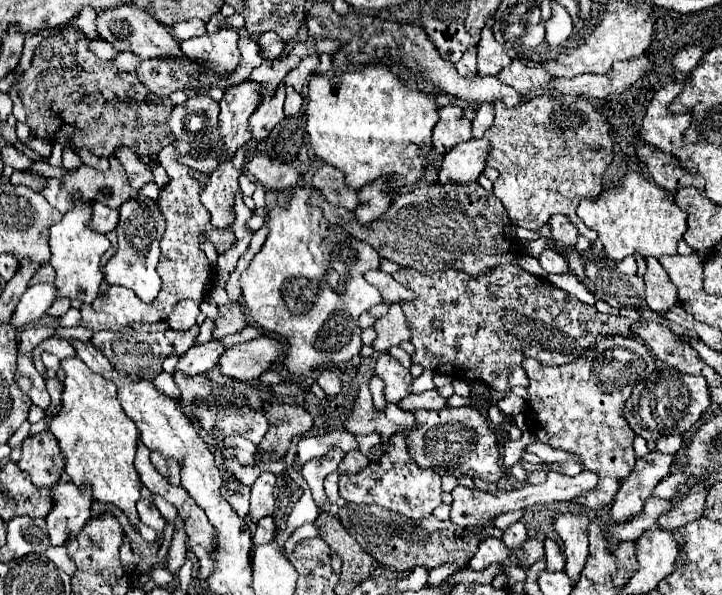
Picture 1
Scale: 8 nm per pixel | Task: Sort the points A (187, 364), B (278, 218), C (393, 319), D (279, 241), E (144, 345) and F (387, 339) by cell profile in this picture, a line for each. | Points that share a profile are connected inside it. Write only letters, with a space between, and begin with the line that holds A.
A
B D
C F
E

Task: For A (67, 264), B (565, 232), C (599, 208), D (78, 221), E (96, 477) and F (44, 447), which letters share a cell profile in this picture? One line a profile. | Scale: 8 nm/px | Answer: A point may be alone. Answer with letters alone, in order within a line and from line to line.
A D
B
C
E
F

